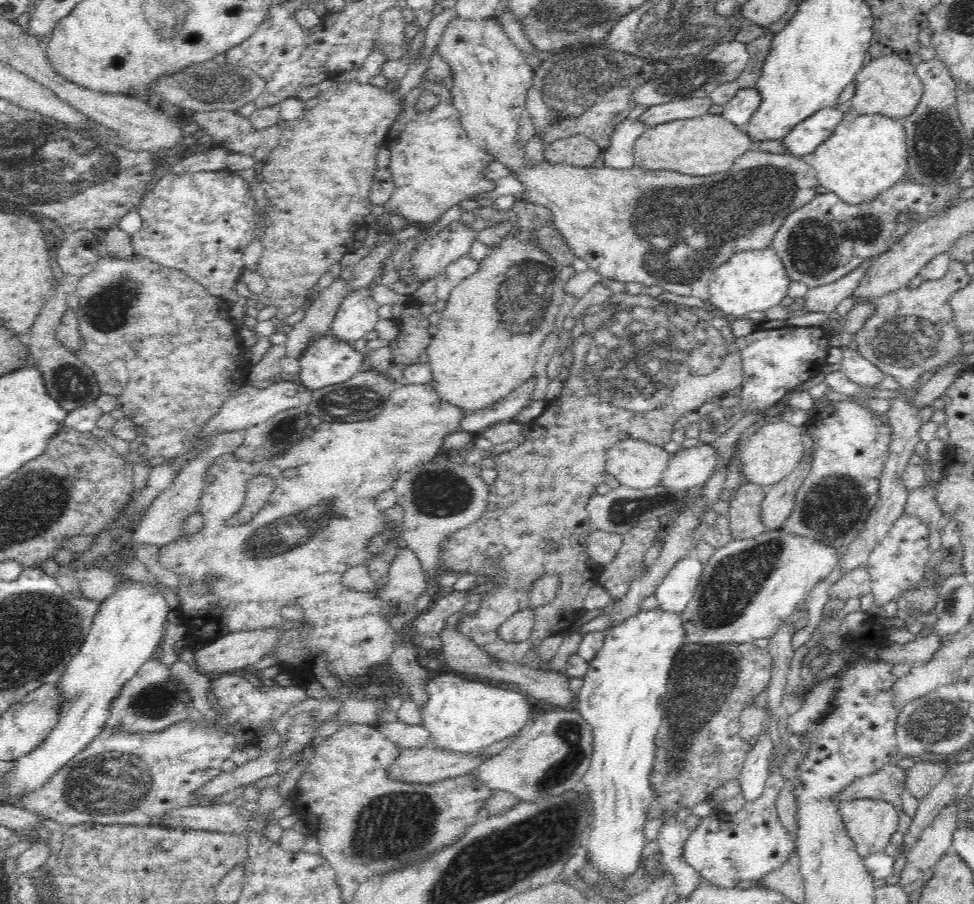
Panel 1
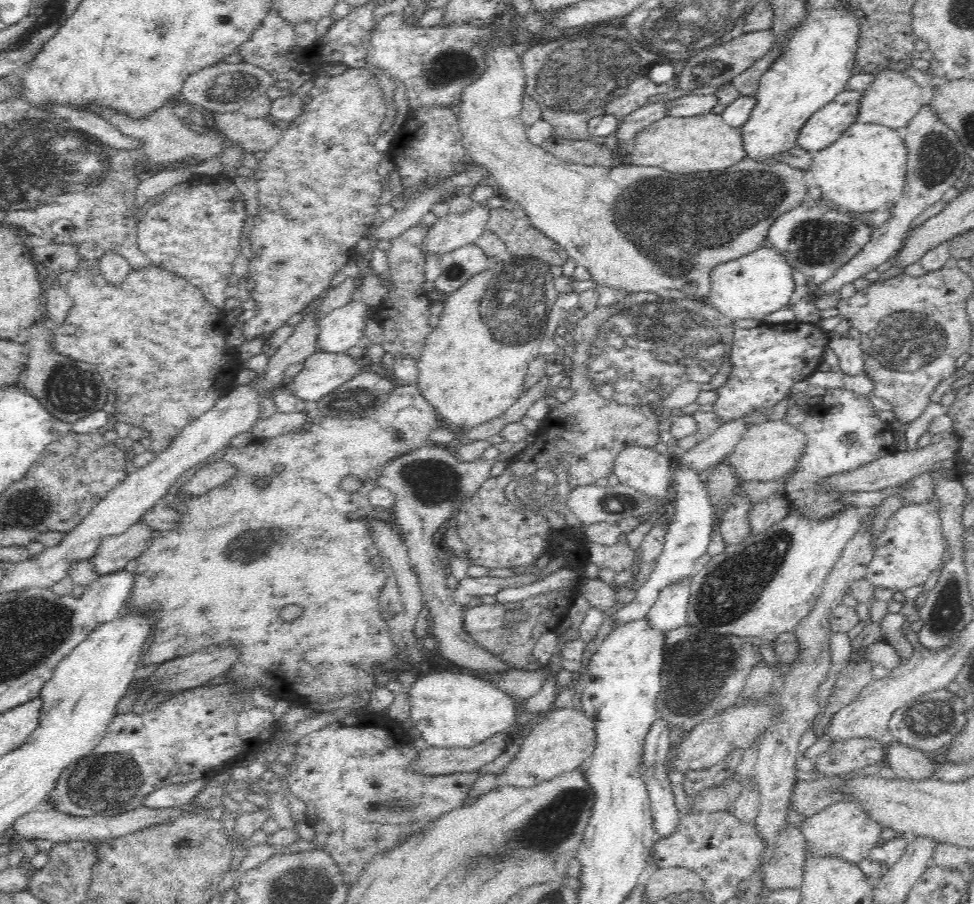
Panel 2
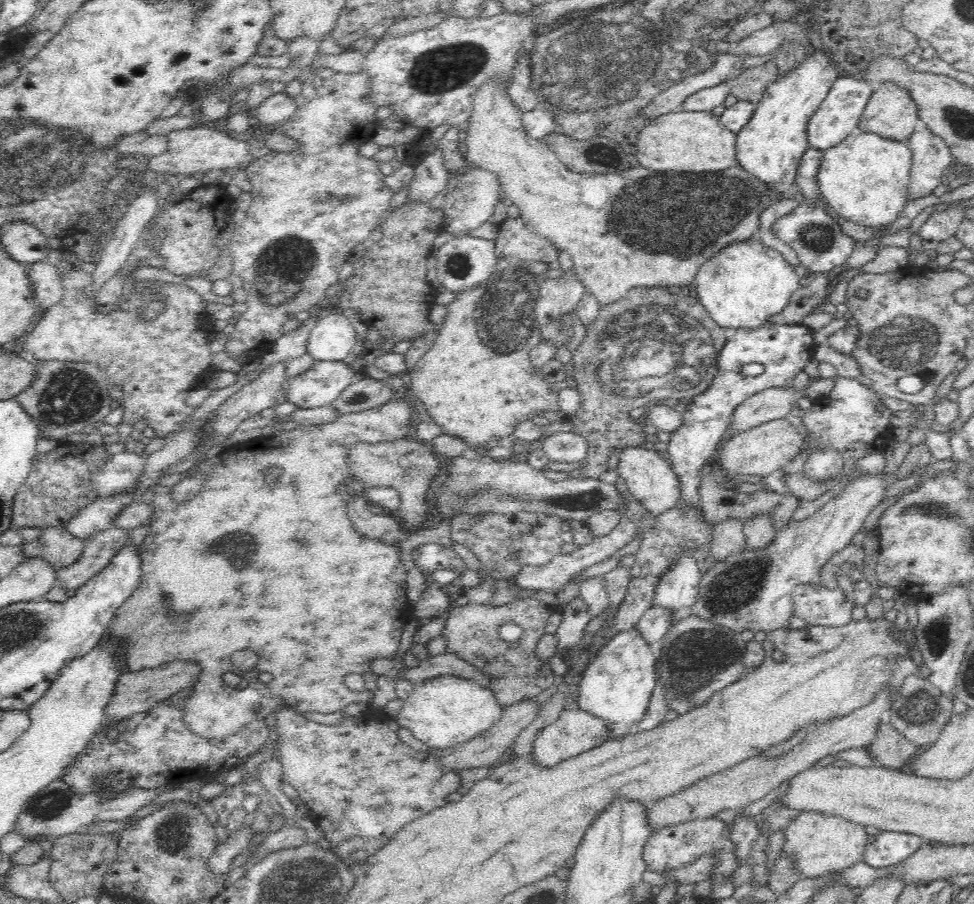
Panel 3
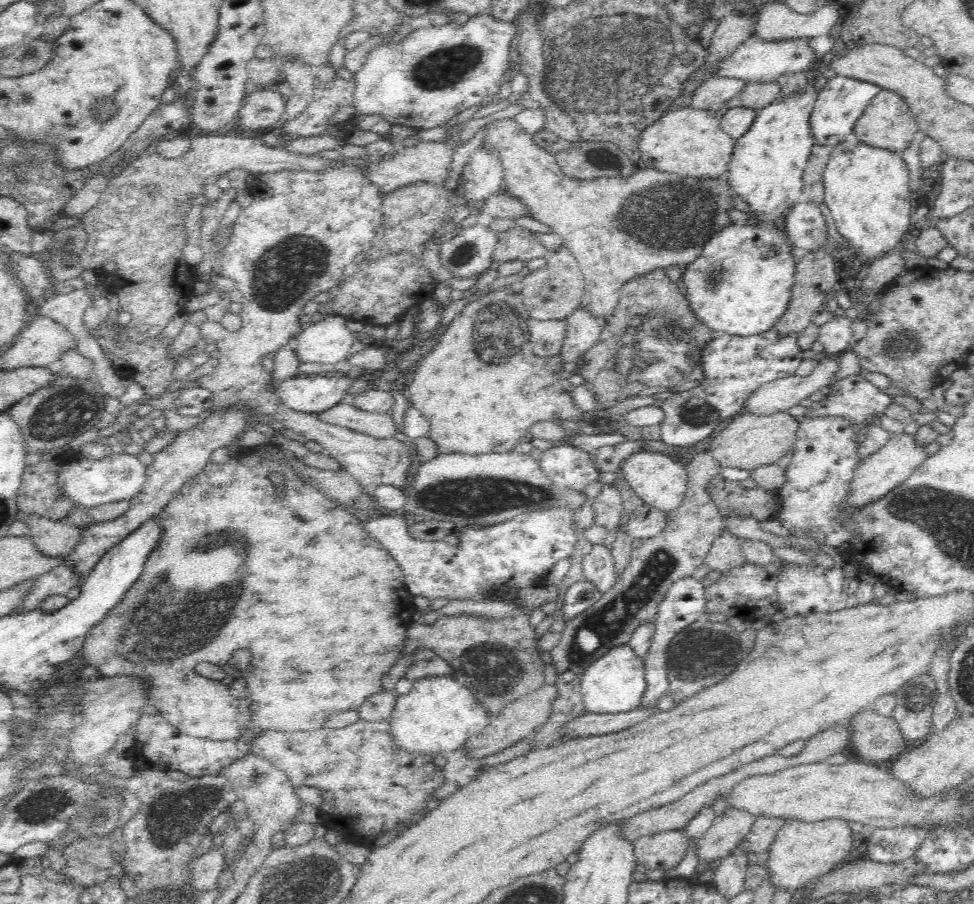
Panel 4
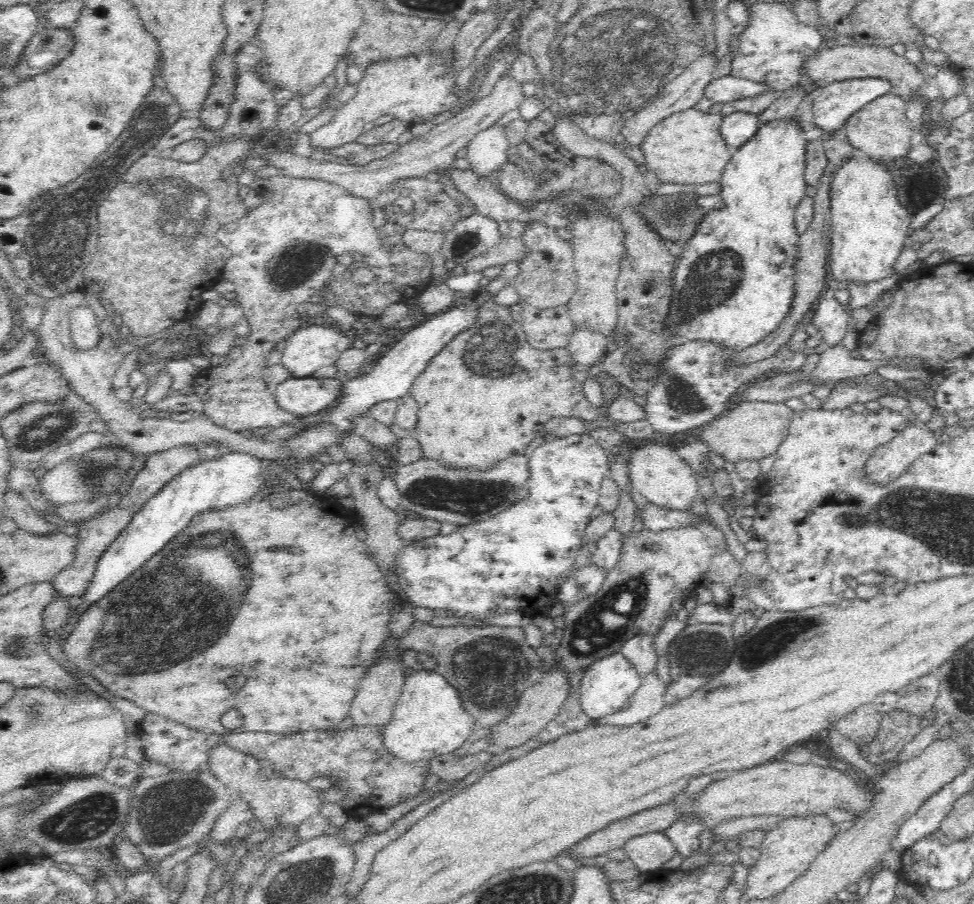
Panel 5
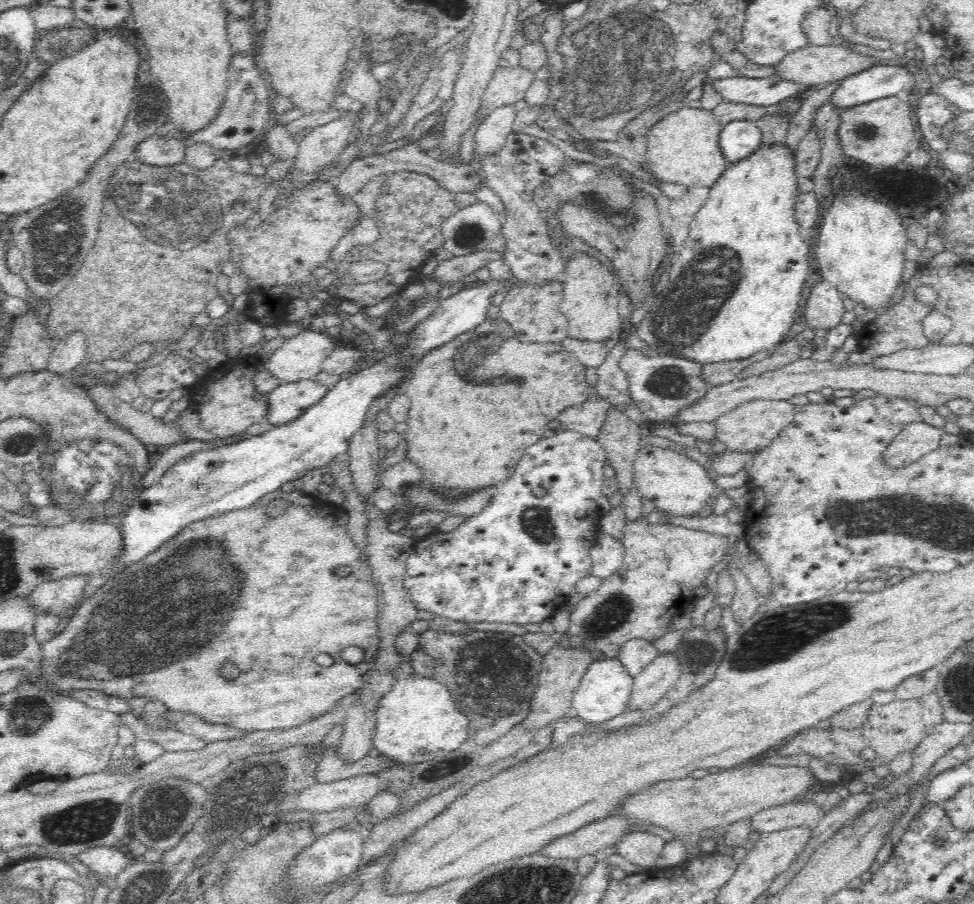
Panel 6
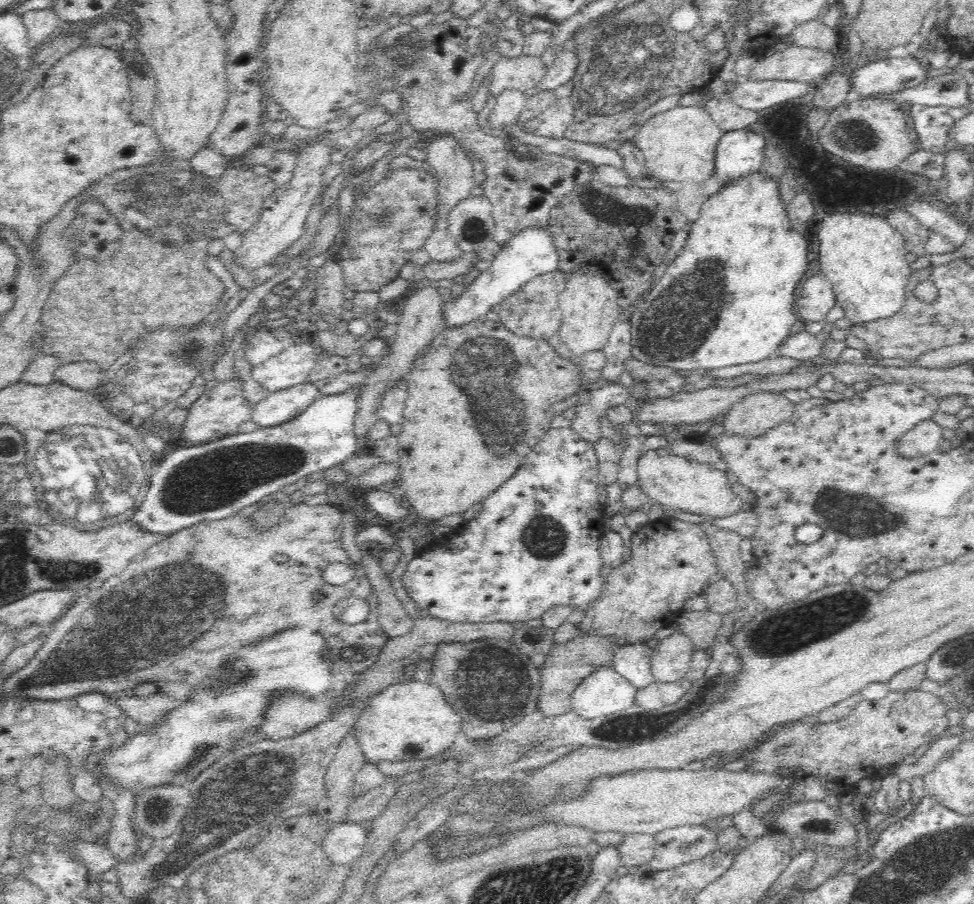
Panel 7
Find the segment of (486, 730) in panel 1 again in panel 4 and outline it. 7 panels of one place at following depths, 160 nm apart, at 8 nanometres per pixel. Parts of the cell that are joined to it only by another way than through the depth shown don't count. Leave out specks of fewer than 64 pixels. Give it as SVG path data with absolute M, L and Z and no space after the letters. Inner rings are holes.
M436 675L413 682L408 694L398 695L389 718L393 741L406 752L417 754L449 754L462 747L472 736L484 730L494 716L452 676Z

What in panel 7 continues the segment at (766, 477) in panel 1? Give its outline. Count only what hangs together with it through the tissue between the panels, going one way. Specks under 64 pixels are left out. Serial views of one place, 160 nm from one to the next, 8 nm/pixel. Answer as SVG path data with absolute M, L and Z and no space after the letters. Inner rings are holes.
M760 392L744 396L726 412L724 433L746 438L759 437L782 421L787 421L794 408L794 402L781 394Z

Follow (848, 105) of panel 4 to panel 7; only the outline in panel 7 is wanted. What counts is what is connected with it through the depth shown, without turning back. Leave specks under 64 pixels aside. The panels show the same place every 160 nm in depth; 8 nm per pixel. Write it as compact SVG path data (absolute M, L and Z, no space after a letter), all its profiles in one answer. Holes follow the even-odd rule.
M910 54L905 58L883 56L868 64L861 64L850 76L851 96L857 98L873 97L874 95L890 94L905 88L914 88L926 80L931 68L924 68L920 64L919 54Z

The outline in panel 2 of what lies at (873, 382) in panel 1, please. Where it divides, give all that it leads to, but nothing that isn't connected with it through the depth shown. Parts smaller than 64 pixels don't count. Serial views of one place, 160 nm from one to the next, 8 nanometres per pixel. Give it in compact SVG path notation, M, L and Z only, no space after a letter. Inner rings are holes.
M847 335L830 338L829 346L838 356L841 371L851 378L865 375L864 360L861 356L861 342Z

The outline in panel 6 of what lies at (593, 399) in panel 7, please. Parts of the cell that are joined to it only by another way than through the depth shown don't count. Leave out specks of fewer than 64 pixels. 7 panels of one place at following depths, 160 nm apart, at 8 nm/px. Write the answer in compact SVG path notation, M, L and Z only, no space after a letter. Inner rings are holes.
M596 398L596 400L586 400L584 404L566 408L557 415L555 426L564 431L576 431L584 436L596 439L608 410L612 410L613 405L606 400Z

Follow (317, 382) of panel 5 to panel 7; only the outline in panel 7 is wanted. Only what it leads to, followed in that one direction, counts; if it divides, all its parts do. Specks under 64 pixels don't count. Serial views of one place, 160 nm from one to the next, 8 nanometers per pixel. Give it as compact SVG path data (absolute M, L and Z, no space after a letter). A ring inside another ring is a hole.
M303 383L274 393L254 405L252 421L261 427L278 426L294 420L320 398L314 383Z

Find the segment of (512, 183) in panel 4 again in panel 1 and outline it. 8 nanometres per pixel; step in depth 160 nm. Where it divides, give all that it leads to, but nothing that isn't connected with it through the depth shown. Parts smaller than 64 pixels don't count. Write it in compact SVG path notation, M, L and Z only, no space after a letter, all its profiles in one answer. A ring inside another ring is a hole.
M458 16L445 26L436 49L450 65L451 97L470 142L485 148L494 161L509 168L509 172L525 188L520 195L521 203L528 201L545 206L551 213L552 224L560 231L575 256L585 260L590 269L604 277L621 283L656 285L663 291L680 296L695 296L708 303L709 282L716 268L730 260L736 252L770 247L784 219L817 195L816 187L819 184L816 171L804 161L803 156L753 149L739 156L734 168L714 176L690 176L636 166L625 169L600 164L575 167L548 160L530 167L524 157L525 146L516 142L520 120L526 113L527 92L533 81L533 71L526 63L522 50L504 33L501 22L495 17L478 20Z

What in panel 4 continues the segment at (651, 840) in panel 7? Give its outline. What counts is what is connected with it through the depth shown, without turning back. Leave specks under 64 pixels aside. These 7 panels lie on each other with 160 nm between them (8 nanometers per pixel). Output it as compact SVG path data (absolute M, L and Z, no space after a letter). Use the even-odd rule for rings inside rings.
M684 830L665 831L638 838L633 842L633 853L638 863L647 869L666 872L676 868L686 849L697 842L688 839Z

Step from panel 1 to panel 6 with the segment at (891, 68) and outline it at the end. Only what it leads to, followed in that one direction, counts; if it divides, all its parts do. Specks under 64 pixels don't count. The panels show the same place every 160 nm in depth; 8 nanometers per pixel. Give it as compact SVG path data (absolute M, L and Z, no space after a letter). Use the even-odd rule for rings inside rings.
M896 96L856 105L841 111L839 136L843 153L871 167L893 167L900 164L916 146L911 105Z

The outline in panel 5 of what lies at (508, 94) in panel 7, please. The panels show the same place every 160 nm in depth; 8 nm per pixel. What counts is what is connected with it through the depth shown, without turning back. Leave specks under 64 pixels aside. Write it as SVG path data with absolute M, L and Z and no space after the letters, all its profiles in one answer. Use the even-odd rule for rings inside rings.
M494 124L482 130L466 148L472 171L482 177L493 179L493 172L500 170L508 157L509 142L505 128Z

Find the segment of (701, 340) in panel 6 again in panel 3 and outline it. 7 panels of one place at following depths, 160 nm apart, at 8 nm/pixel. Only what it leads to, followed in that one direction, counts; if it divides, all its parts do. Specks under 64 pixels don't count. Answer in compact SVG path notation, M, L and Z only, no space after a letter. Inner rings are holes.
M822 49L806 56L806 60L794 68L790 74L774 80L762 100L757 103L749 124L737 132L736 152L738 165L771 190L776 190L776 201L788 196L795 184L796 170L808 146L806 138L810 117L822 104L832 83L844 75L831 60L829 51ZM757 240L738 241L725 246L699 268L695 276L695 288L699 302L709 312L711 319L727 331L736 329L758 329L769 322L775 314L782 312L790 297L800 287L794 267L775 249L766 247Z

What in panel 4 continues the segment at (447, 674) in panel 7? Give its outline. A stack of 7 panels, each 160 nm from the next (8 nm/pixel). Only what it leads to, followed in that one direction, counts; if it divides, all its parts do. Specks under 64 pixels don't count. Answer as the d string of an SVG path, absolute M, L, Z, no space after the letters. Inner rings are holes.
M516 608L513 615L509 617L500 617L499 619L482 619L473 615L450 615L438 617L431 625L424 624L423 614L417 611L413 614L414 620L409 628L406 629L405 639L402 644L401 653L394 666L382 677L383 688L388 691L394 691L394 686L399 678L405 676L406 670L415 659L414 652L418 648L430 648L435 652L435 656L443 658L453 667L453 673L450 675L462 686L473 692L474 698L494 716L500 712L507 704L522 698L531 692L536 692L544 685L544 663L538 648L538 636L534 627L530 625L530 615L532 610ZM464 746L447 754L447 761L443 769L444 784L433 790L432 799L446 799L460 788L470 784L479 771L473 768L473 758L468 756Z

